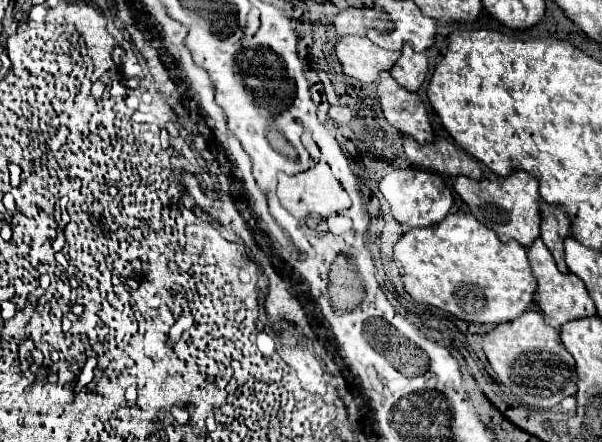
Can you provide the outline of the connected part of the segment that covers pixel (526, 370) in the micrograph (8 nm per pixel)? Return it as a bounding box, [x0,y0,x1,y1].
[483,311,577,409]

